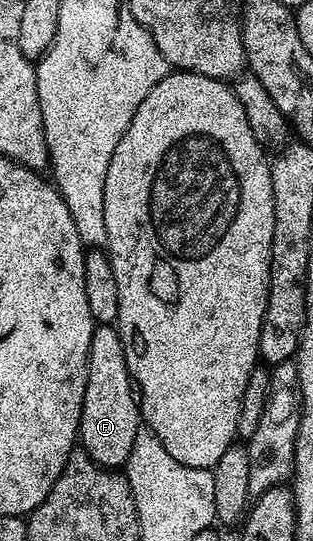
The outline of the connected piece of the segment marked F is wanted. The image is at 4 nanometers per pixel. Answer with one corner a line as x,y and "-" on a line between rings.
111,325
96,326
93,337
89,341
87,384
85,385
85,401
81,409
78,442
82,450
87,452
87,458
93,460
98,467
119,469
129,461
129,453
133,453
133,441
137,441
140,426
139,401
133,394
131,374
125,365
125,349
121,345
118,330

